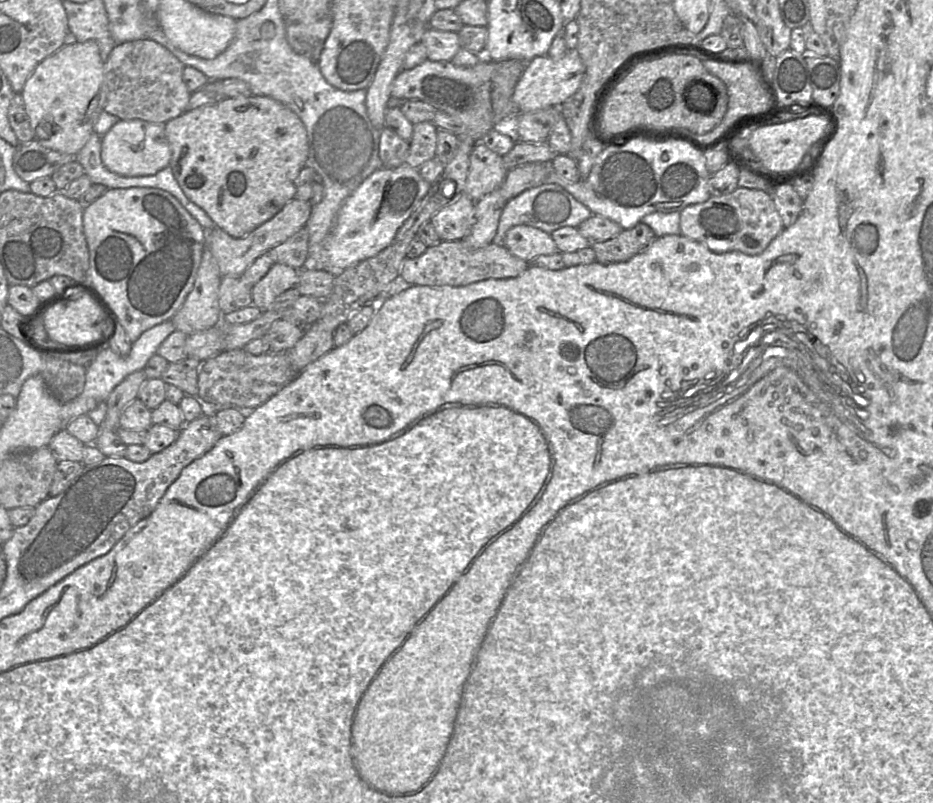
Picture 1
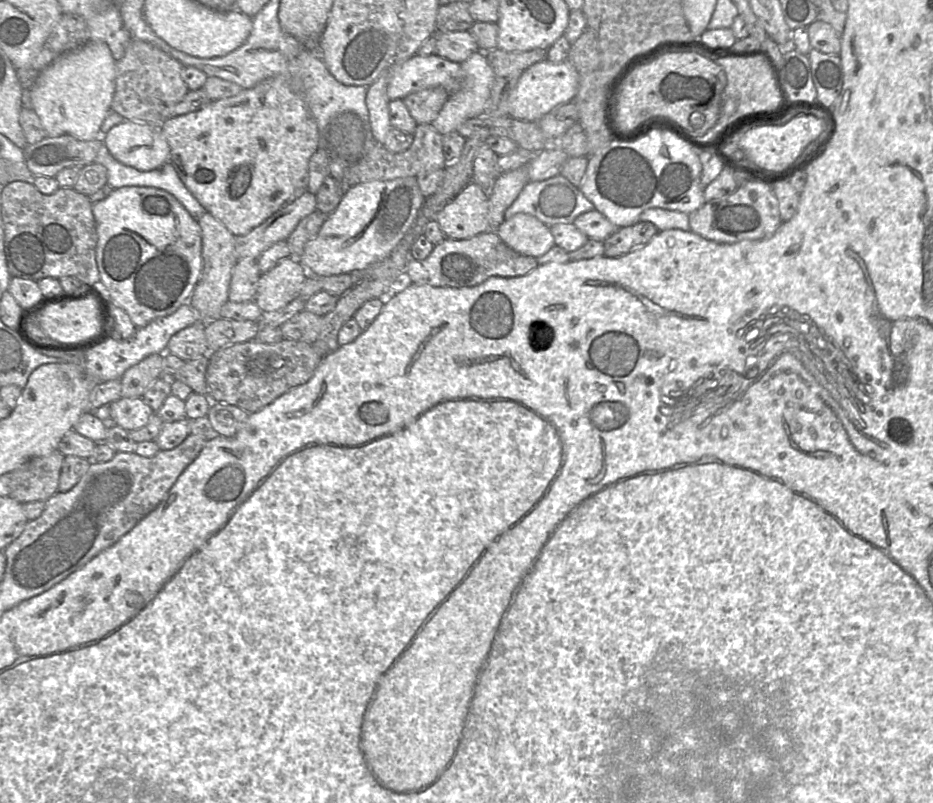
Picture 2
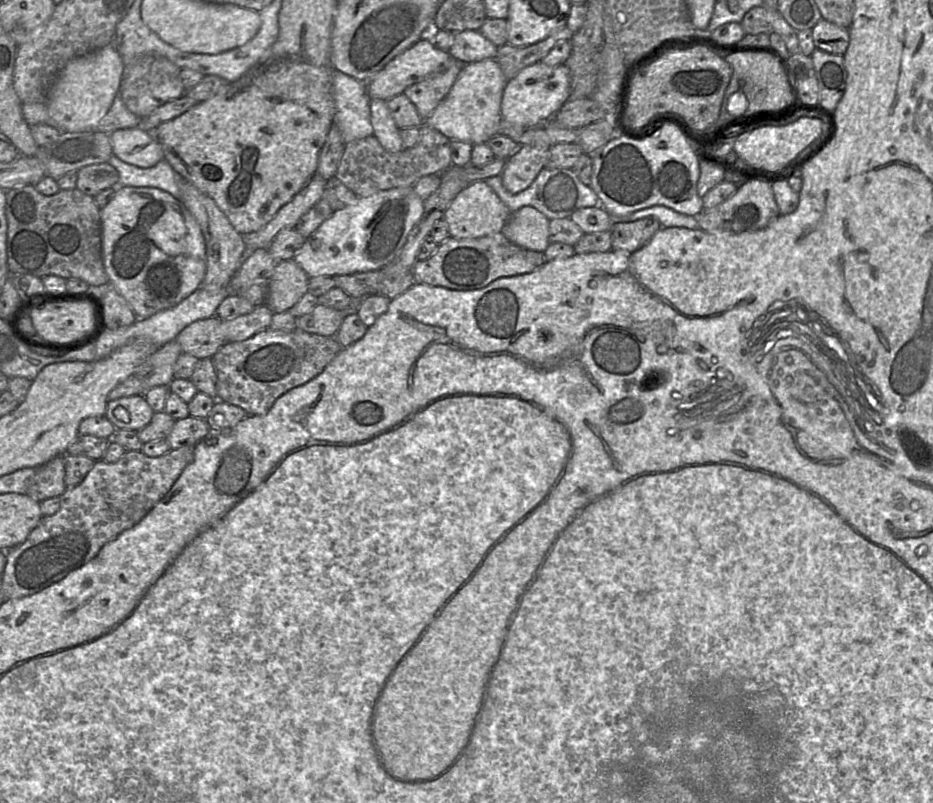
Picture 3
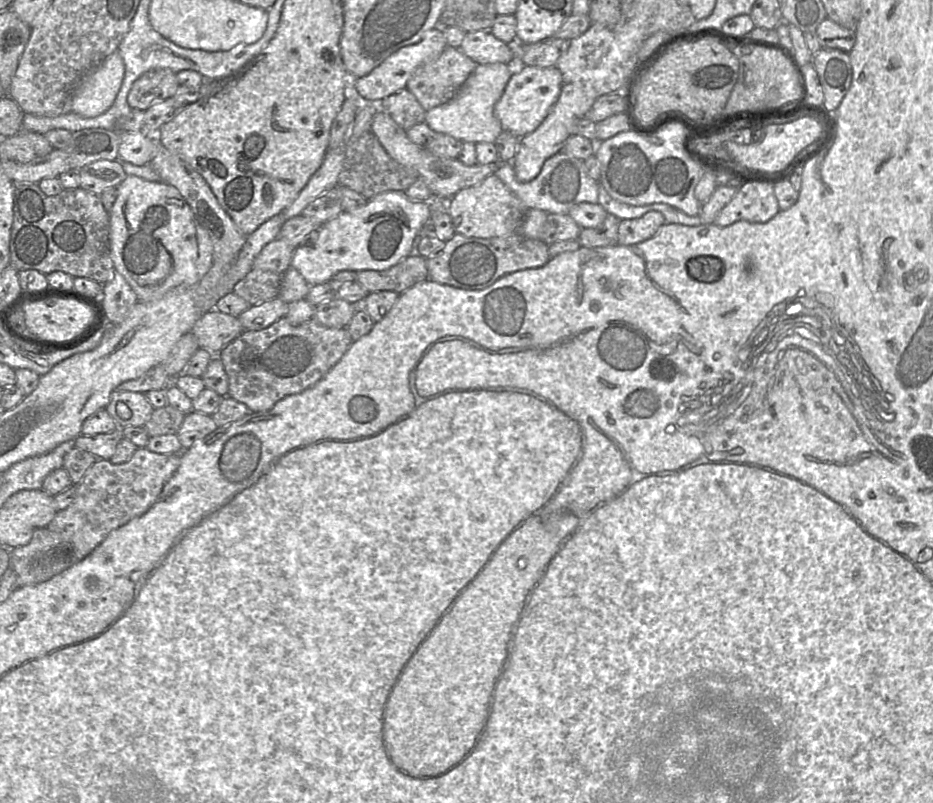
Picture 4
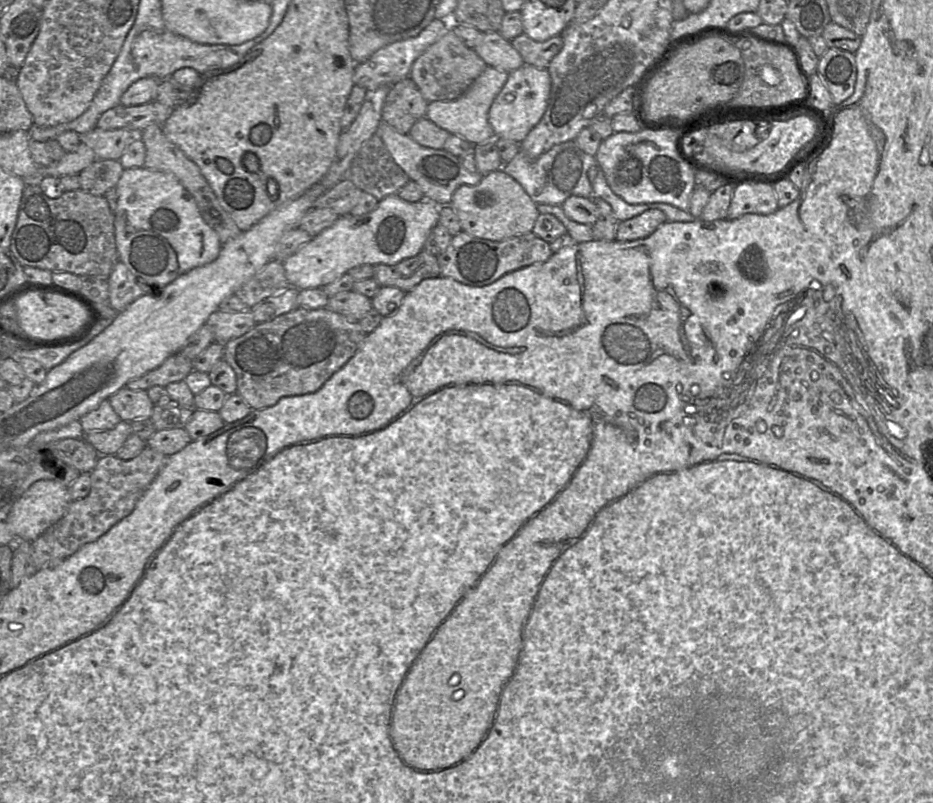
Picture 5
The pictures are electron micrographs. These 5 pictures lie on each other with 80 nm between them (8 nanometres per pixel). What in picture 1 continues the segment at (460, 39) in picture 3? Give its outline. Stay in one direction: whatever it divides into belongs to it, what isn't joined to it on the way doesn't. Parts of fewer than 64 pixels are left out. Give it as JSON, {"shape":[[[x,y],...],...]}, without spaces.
{"shape":[[[428,28],[420,43],[426,47],[427,59],[431,61],[451,61],[461,49],[457,32]]]}

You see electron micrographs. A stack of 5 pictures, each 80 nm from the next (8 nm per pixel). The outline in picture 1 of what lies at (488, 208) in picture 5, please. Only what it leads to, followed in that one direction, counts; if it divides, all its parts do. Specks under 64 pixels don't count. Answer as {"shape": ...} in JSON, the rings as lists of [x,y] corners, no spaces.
{"shape":[[[466,193],[443,207],[430,219],[441,240],[464,239],[474,224],[475,203]]]}

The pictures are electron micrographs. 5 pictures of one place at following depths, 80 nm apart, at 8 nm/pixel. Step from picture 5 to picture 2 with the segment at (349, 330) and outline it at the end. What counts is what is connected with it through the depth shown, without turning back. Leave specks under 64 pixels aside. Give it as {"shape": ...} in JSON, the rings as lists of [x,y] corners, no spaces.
{"shape":[[[256,339],[236,343],[208,353],[206,370],[207,396],[212,402],[230,404],[241,408],[247,413],[254,413],[270,404],[289,390],[304,384],[314,374],[322,357],[310,343],[291,339],[281,339],[276,343],[262,343]]]}

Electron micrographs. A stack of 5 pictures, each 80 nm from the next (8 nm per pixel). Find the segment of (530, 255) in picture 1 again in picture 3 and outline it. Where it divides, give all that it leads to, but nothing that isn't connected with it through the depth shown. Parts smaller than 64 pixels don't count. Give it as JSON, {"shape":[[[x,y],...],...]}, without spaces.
{"shape":[[[524,206],[511,213],[501,233],[521,248],[544,252],[550,244],[549,221],[534,207]]]}

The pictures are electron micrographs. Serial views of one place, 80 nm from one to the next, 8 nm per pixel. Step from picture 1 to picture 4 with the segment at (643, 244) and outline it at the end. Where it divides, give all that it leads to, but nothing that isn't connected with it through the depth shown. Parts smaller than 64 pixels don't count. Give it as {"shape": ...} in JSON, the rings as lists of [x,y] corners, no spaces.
{"shape":[[[658,211],[647,212],[640,218],[620,220],[617,244],[629,246],[650,239],[665,223],[664,216]]]}

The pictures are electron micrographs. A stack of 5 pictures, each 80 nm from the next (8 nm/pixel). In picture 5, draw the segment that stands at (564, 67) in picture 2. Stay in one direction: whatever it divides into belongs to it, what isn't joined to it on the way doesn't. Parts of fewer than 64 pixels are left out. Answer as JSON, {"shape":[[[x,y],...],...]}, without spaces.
{"shape":[[[523,65],[509,72],[505,85],[488,112],[488,122],[494,130],[495,138],[521,143],[545,113],[550,92],[551,76],[545,68]]]}

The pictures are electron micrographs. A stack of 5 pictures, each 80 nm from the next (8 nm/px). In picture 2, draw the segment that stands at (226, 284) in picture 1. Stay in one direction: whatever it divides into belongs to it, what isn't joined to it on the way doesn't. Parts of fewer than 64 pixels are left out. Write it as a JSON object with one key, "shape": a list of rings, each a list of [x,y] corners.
{"shape":[[[257,258],[240,259],[232,270],[228,300],[232,302],[253,301],[261,275]]]}

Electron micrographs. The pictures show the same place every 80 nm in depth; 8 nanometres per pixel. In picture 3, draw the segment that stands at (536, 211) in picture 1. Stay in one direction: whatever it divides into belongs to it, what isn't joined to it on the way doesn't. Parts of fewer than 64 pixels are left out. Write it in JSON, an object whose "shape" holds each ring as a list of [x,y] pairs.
{"shape":[[[545,166],[528,188],[512,194],[502,184],[502,177],[496,175],[489,177],[486,183],[498,195],[511,213],[524,206],[532,206],[543,213],[549,220],[570,218],[571,214],[579,208],[599,206],[599,198],[590,186],[580,181],[571,168],[550,168]]]}

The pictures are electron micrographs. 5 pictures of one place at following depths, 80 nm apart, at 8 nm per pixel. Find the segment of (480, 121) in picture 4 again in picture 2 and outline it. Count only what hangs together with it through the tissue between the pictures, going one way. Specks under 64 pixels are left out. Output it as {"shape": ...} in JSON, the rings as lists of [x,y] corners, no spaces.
{"shape":[[[480,50],[473,52],[460,66],[464,72],[461,88],[448,96],[438,116],[431,123],[441,135],[456,132],[463,122],[482,115],[488,109],[495,75],[488,62],[487,53]]]}

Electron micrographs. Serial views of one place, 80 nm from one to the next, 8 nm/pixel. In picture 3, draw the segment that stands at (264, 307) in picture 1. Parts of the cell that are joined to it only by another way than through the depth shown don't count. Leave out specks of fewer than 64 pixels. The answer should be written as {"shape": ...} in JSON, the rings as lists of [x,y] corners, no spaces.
{"shape":[[[292,258],[278,262],[268,279],[266,304],[273,314],[289,310],[308,292],[309,276]]]}

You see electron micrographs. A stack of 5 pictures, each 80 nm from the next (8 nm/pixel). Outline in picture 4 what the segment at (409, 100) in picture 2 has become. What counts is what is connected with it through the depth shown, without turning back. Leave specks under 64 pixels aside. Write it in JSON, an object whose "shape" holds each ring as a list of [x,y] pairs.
{"shape":[[[447,46],[437,58],[416,70],[406,88],[428,111],[451,100],[476,66],[459,48]]]}

